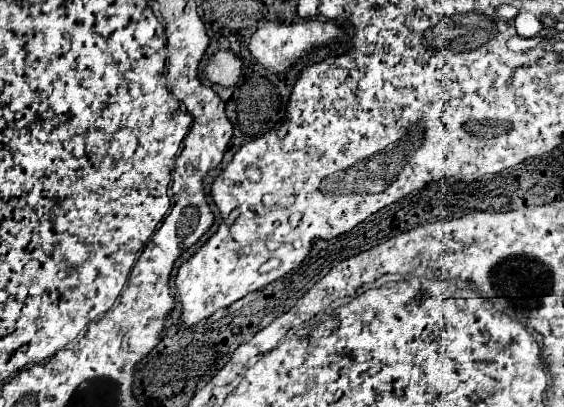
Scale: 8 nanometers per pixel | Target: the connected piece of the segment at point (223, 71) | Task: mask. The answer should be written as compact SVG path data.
M219 52L209 58L205 74L211 82L221 86L233 86L241 74L241 60L233 52Z

